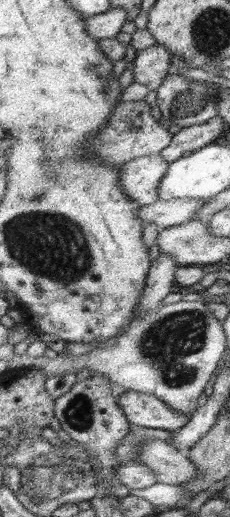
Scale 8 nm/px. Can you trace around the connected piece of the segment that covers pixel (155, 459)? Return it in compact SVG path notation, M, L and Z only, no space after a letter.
M164 441L144 443L138 460L156 473L158 483L179 486L204 475L187 453Z

